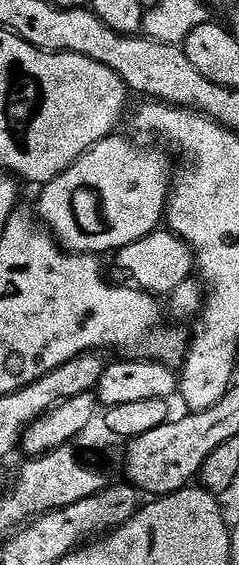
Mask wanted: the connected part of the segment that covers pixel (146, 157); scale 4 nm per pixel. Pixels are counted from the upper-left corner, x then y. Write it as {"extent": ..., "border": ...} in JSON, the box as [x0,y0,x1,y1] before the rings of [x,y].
{"extent":[38,135,173,254],"border":[[[119,135],[106,136],[101,142],[94,144],[85,155],[77,158],[73,166],[53,178],[53,182],[42,185],[38,219],[66,251],[76,254],[115,254],[120,248],[145,238],[164,223],[167,198],[171,195],[173,183],[172,157],[166,151],[154,152],[151,148],[142,148],[141,145]]]}

